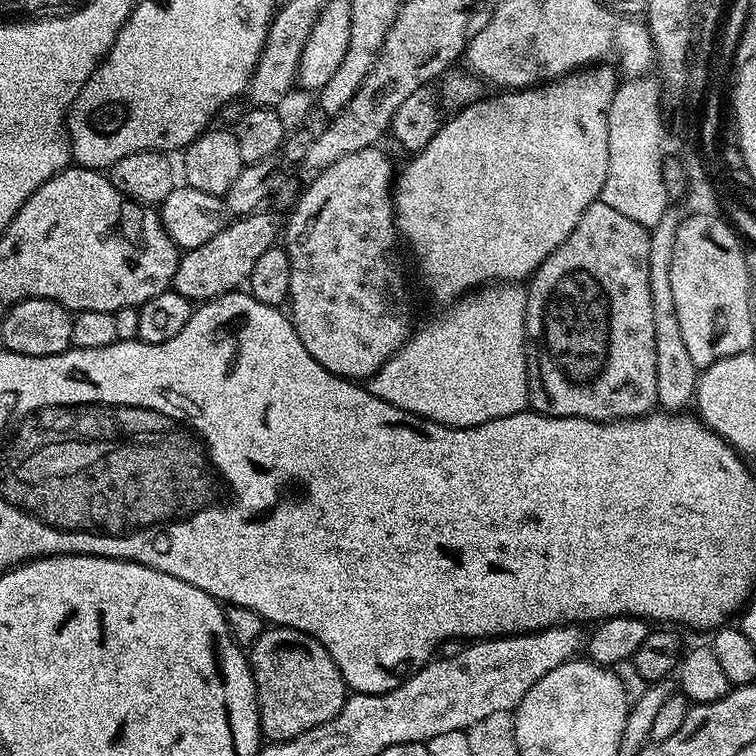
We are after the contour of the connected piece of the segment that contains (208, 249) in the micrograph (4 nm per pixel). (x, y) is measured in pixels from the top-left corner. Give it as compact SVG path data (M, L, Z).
M266 210L255 211L252 215L225 223L224 229L214 234L210 242L189 248L181 255L170 285L171 291L193 302L212 300L215 296L237 291L247 281L250 270L254 270L254 262L258 262L258 258L262 258L262 254L266 254L266 250L277 243L276 235L279 232L281 235L281 221L279 224L275 214Z

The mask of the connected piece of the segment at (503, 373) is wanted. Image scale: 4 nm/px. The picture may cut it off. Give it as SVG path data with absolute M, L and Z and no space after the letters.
M493 282L455 301L441 320L413 331L408 341L372 376L366 387L378 398L415 416L451 428L469 428L494 418L518 414L529 407L528 345L526 343L527 291L516 282Z

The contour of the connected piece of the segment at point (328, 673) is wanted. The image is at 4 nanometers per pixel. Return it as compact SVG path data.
M265 627L260 637L250 645L250 663L256 683L256 705L260 707L260 730L268 742L292 740L298 734L306 734L306 730L330 722L340 713L350 695L334 658L330 658L328 651L313 636L293 628Z

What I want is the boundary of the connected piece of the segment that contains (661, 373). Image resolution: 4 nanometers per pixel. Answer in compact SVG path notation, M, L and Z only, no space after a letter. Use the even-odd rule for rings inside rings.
M670 206L662 218L650 229L650 302L654 305L654 366L658 369L658 394L656 403L665 412L683 413L687 404L693 403L696 394L698 369L694 358L686 351L686 341L678 326L678 309L674 307L674 294L670 290L670 258L674 254L674 238L682 212Z

